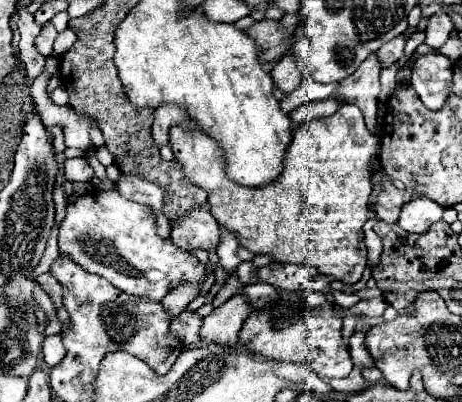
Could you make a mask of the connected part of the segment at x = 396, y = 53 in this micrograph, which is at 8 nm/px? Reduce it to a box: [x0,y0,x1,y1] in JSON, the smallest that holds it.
[377,35,405,67]

